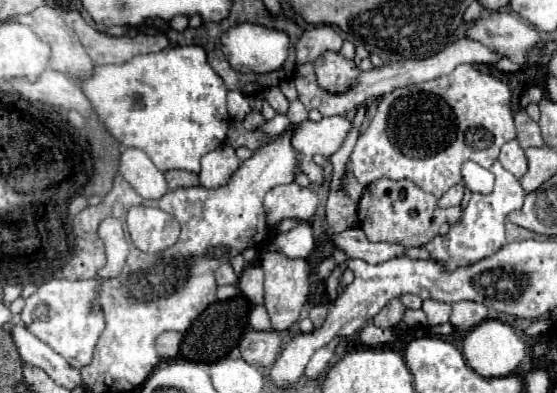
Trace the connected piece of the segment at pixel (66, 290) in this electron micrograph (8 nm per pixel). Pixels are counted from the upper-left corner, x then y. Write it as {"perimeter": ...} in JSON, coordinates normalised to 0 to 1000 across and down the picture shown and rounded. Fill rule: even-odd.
{"perimeter":[[[90,710],[72,725],[57,756],[47,761],[47,776],[36,796],[47,837],[61,847],[72,868],[90,878],[101,898],[108,898],[126,934],[147,939],[162,929],[169,878],[187,837],[187,807],[180,786],[165,786],[165,766],[172,756],[169,715],[118,715],[118,710]]]}

